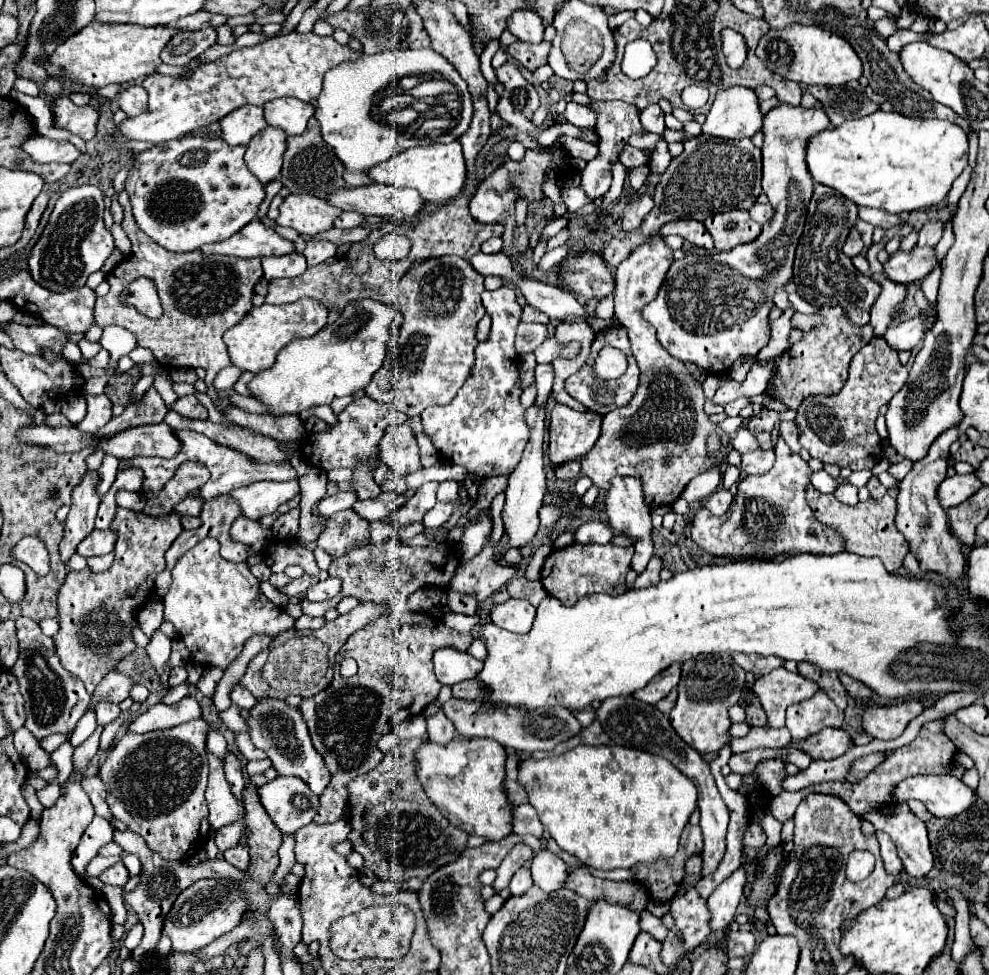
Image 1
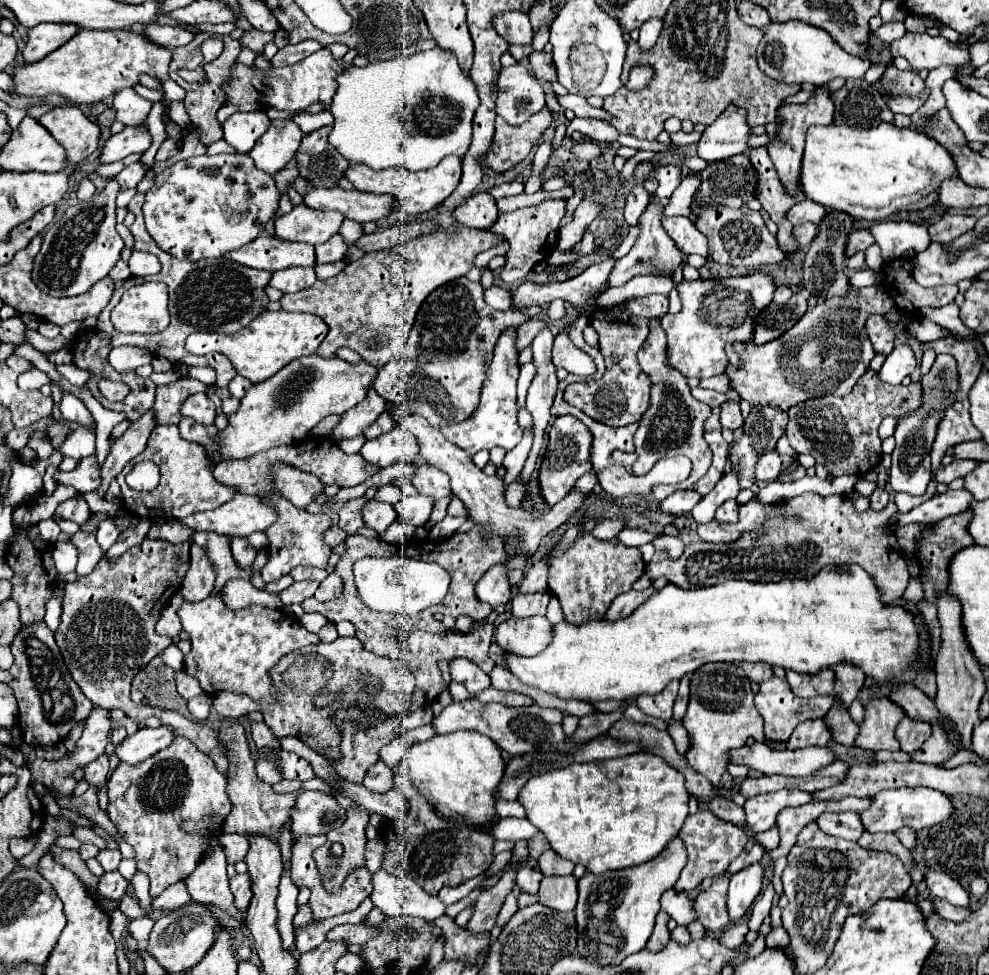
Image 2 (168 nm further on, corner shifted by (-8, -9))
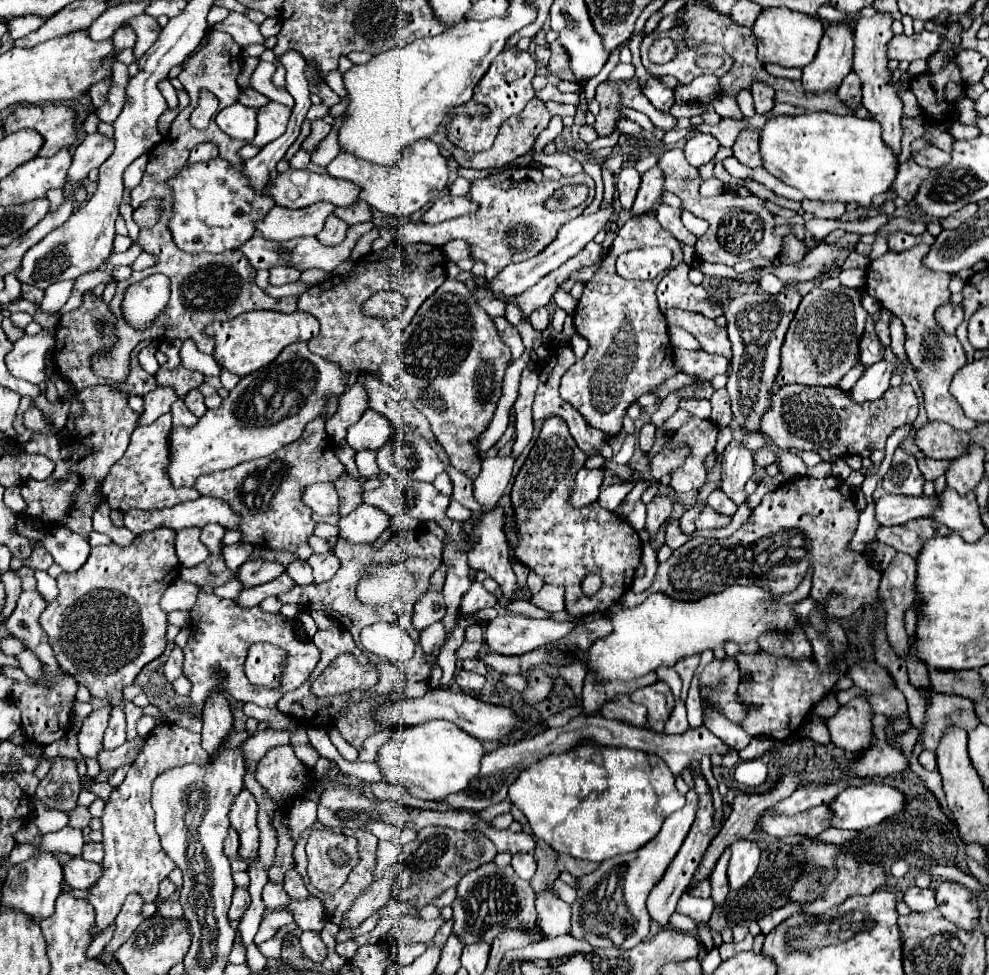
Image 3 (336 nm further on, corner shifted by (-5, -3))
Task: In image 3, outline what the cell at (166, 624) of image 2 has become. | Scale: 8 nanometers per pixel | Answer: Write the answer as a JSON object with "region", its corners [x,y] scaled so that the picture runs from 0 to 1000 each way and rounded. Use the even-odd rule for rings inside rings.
{"region":[[[182,591],[170,601],[170,605],[166,607],[162,619],[168,628],[174,626],[194,626],[194,622],[198,619],[198,613],[202,609],[202,603],[198,599],[186,597]]]}

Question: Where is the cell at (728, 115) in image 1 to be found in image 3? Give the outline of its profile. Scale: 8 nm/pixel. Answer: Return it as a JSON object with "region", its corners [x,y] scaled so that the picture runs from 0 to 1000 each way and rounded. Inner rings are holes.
{"region":[[[706,135],[694,146],[692,158],[694,158],[694,164],[696,164],[698,170],[708,172],[708,170],[712,170],[712,168],[722,164],[726,152],[728,152],[728,148],[726,148],[726,144],[722,139]]]}

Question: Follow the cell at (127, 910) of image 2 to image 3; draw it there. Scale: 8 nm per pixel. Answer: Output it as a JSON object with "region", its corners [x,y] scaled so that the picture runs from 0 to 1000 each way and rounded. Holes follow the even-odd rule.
{"region":[[[113,949],[111,952],[108,952],[105,956],[97,960],[93,967],[90,969],[87,981],[89,983],[100,982],[103,978],[107,968],[109,968],[109,966],[113,963],[115,955],[116,949]]]}

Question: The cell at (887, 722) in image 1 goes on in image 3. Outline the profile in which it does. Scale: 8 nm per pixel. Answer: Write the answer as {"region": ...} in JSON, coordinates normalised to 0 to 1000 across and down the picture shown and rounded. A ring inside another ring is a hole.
{"region":[[[863,716],[847,726],[847,730],[839,734],[839,741],[835,738],[843,765],[859,771],[876,767],[876,763],[880,763],[880,736],[882,726],[876,716]]]}

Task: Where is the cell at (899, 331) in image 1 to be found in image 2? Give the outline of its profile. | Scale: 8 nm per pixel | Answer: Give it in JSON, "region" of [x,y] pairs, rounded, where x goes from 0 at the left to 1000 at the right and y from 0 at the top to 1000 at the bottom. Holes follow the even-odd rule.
{"region":[[[907,353],[903,361],[897,365],[893,377],[889,379],[889,388],[899,394],[911,394],[915,386],[919,386],[927,377],[927,367],[919,353]]]}

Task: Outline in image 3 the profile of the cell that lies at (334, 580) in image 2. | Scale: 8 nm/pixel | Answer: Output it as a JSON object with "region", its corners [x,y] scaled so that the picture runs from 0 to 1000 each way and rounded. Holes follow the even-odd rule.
{"region":[[[315,568],[311,572],[311,578],[317,585],[317,595],[320,597],[334,595],[344,583],[344,574],[338,568]]]}

